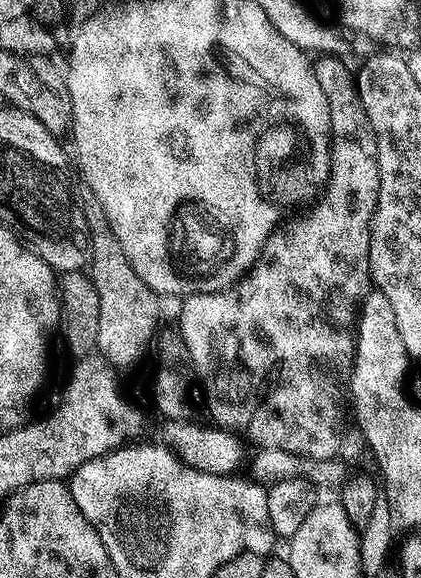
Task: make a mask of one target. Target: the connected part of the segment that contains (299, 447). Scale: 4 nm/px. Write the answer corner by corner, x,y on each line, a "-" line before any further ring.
322,56
314,62
316,80
320,80
320,88
328,96
330,105
330,129
333,137
347,138
350,142
342,142
330,151
330,178
326,181
326,189
317,201
318,208
303,222
295,224
291,230
276,232
271,235
266,247
262,249
262,255
249,271
250,278
237,283
238,298
234,292
221,293
191,293
182,306
182,315
178,318
177,329
180,331
182,342
185,343
190,353
193,373
202,381
202,390
206,393
206,404
210,407
210,414
215,423
223,430
233,430
239,436
251,438
255,447
261,448
284,448
284,452
292,452
300,456
312,456
313,458
332,458
337,455
340,436
344,429
342,422
342,398
344,402
344,383
348,375
354,369
354,348
356,345
356,315
360,310
360,303
372,289
370,281
370,265
368,264
368,248
370,247
370,221
374,215
374,205
378,199
378,165
374,159
374,148
369,137
361,138
358,135
358,126
366,126
366,117
362,111
362,105
358,99
358,88
355,75
350,75
347,63
343,59
333,56

